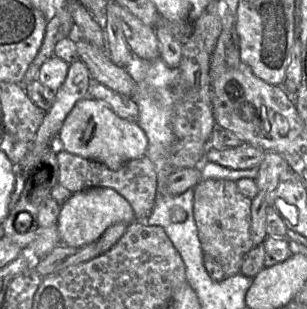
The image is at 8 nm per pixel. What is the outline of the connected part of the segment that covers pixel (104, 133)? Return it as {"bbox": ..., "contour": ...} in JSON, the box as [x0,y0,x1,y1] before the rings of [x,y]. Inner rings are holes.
{"bbox":[57,95,148,170],"contour":[[[89,95],[79,100],[65,118],[57,136],[57,149],[119,170],[130,160],[147,156],[148,139],[138,121],[119,117],[106,103]]]}

